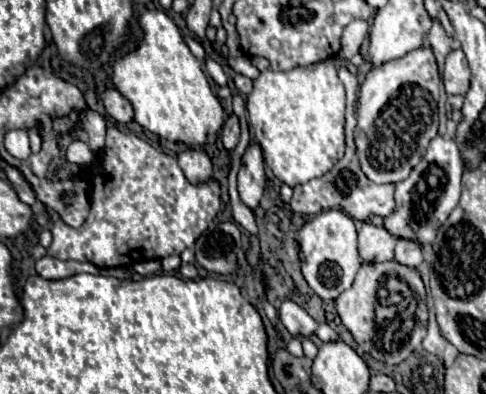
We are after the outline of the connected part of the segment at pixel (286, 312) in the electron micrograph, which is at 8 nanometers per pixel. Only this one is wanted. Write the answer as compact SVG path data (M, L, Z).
M284 300L280 304L278 318L290 330L292 336L312 336L316 332L316 328L318 328L314 318L292 300Z

